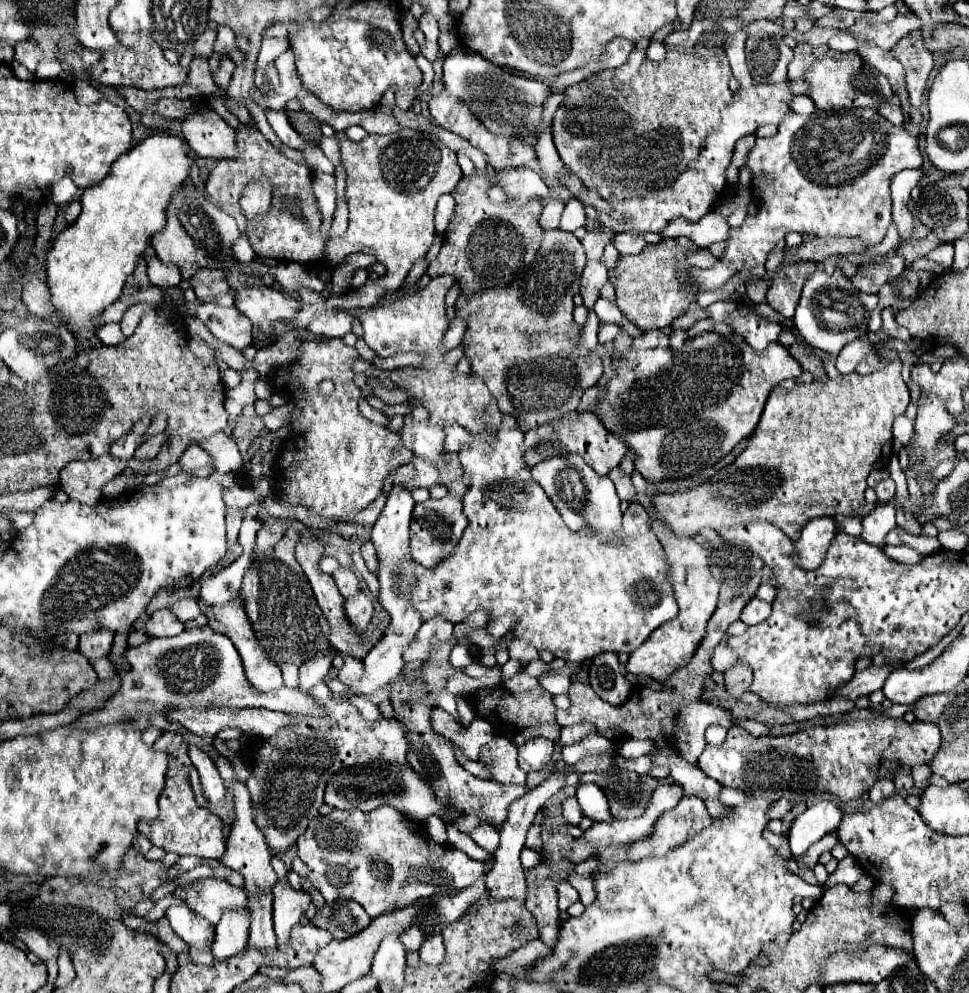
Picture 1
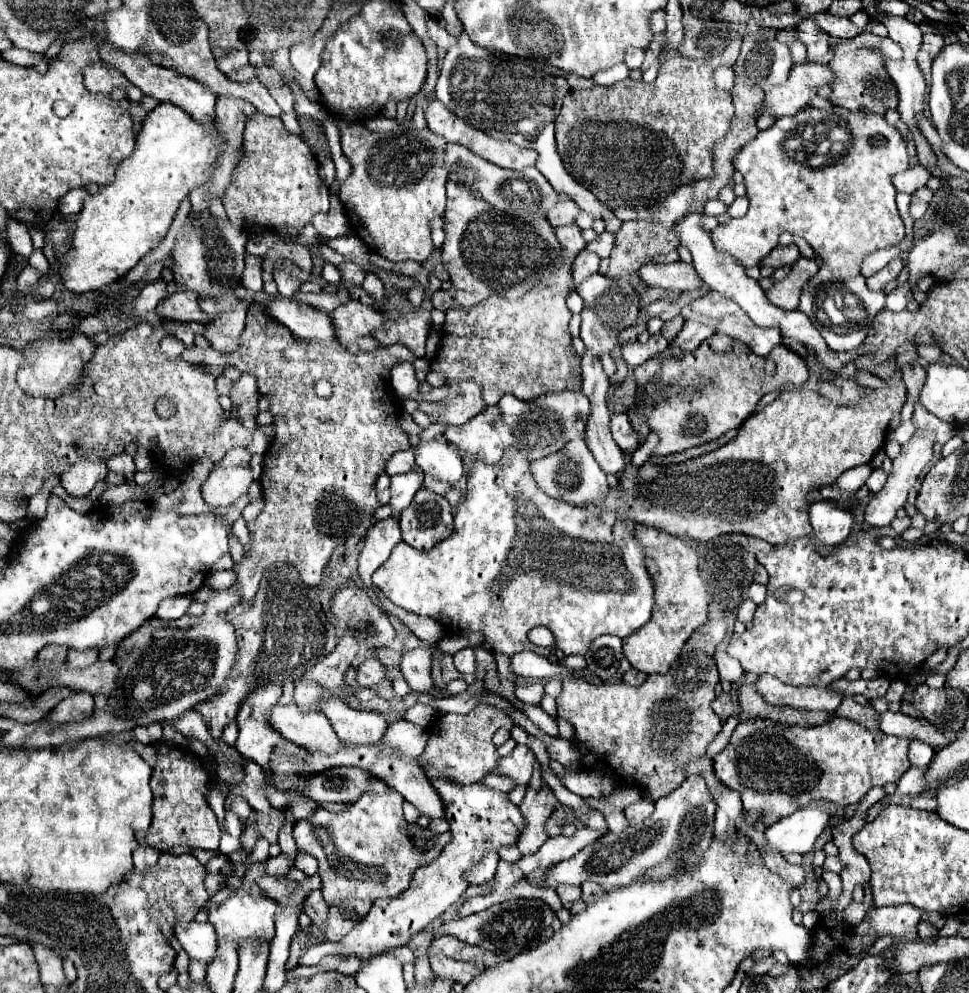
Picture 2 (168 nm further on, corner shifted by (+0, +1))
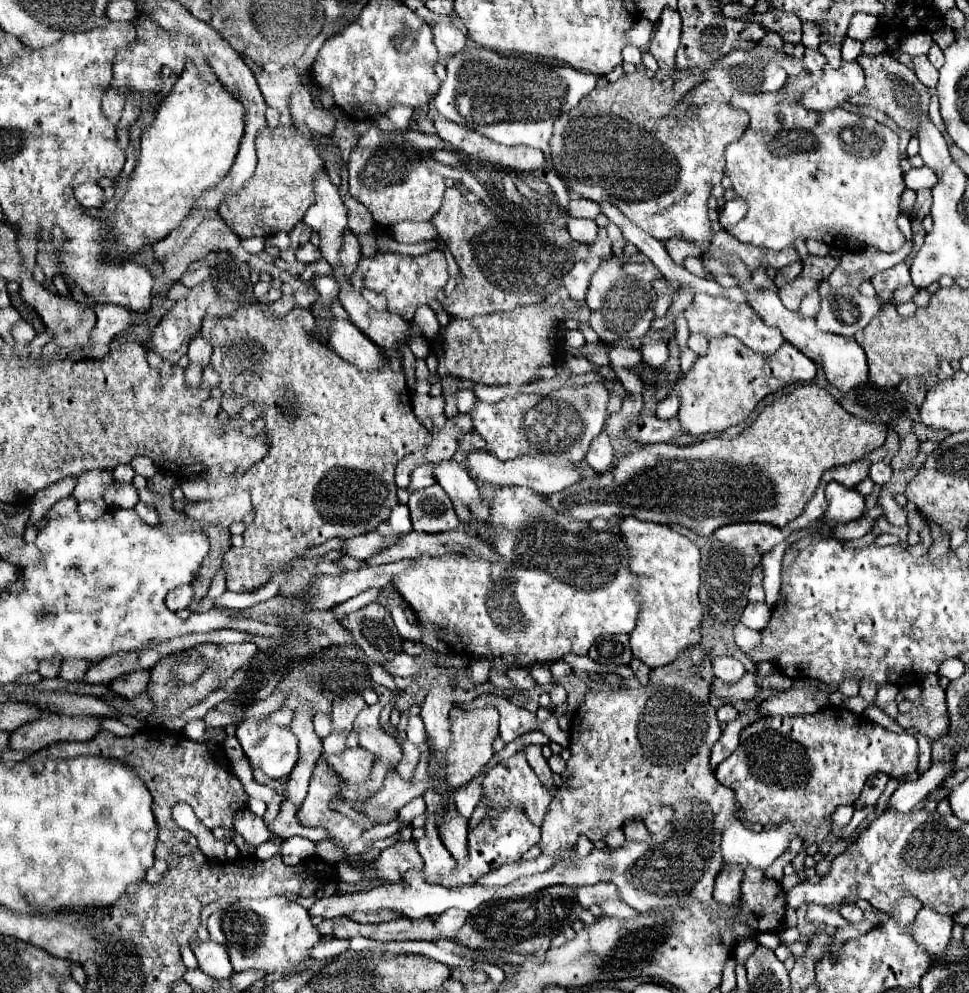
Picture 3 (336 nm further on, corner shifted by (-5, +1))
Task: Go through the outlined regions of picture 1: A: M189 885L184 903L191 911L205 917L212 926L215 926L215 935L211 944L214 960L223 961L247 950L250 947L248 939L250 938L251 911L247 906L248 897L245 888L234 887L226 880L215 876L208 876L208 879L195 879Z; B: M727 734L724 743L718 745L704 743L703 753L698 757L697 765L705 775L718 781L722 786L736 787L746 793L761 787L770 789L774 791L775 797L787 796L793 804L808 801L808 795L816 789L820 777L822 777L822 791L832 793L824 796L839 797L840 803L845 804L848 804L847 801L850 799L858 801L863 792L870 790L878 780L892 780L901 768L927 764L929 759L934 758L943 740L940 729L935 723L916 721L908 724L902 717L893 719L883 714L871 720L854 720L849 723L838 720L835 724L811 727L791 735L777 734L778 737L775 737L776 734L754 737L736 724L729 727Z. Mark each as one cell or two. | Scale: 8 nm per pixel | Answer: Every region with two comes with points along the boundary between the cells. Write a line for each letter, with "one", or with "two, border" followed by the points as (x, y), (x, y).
A: two, border (246, 907), (227, 907), (221, 913), (219, 921), (215, 926)
B: one

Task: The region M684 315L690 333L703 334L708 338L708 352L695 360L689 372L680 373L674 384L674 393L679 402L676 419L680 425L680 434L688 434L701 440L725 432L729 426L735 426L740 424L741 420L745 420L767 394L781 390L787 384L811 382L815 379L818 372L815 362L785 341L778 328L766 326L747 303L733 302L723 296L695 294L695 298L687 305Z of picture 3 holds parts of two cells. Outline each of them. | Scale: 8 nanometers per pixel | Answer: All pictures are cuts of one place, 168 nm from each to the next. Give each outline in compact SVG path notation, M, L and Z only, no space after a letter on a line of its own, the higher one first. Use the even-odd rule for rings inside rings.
M695 294L695 298L687 305L684 315L687 318L690 333L703 334L708 339L731 335L758 354L774 354L785 343L778 328L766 326L747 303L733 302L728 297Z
M731 335L708 339L707 354L698 357L689 372L680 373L673 387L679 402L676 419L680 425L680 434L688 434L701 440L701 438L725 432L729 426L735 426L735 424L740 424L741 420L745 420L767 394L781 390L787 384L811 382L815 379L817 370L813 360L807 358L803 352L787 341L774 354L766 355L753 352L741 340Z

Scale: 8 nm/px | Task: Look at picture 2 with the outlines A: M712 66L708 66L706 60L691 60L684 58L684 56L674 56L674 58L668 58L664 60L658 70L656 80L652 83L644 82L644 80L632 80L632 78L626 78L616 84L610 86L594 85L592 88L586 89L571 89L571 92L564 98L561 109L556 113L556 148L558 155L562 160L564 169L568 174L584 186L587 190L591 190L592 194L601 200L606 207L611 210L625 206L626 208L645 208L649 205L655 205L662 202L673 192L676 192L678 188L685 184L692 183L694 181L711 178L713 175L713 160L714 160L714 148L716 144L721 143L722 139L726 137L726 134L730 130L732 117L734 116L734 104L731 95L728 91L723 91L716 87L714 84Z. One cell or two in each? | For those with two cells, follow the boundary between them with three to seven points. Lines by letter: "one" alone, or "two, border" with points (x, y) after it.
A: one

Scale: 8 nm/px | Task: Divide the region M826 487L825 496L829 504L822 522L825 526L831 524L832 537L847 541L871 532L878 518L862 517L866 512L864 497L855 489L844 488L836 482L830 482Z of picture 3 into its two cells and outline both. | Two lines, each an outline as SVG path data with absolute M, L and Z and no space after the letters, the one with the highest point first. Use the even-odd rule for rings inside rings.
M830 482L825 488L828 508L822 519L829 528L845 525L862 518L866 512L865 499L855 489L844 488L841 484Z
M862 517L845 525L831 528L830 533L837 540L854 540L871 532L871 529L875 527L875 523L878 523L878 518Z

